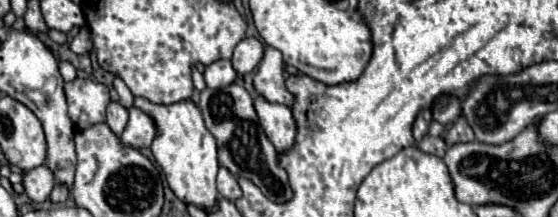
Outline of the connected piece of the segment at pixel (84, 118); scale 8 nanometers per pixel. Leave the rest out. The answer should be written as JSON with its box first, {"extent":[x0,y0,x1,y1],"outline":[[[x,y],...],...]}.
{"extent":[64,77,110,131],"outline":[[[76,77],[64,83],[68,101],[68,117],[76,121],[78,131],[90,129],[92,125],[106,121],[106,105],[110,103],[110,89],[94,79]]]}

